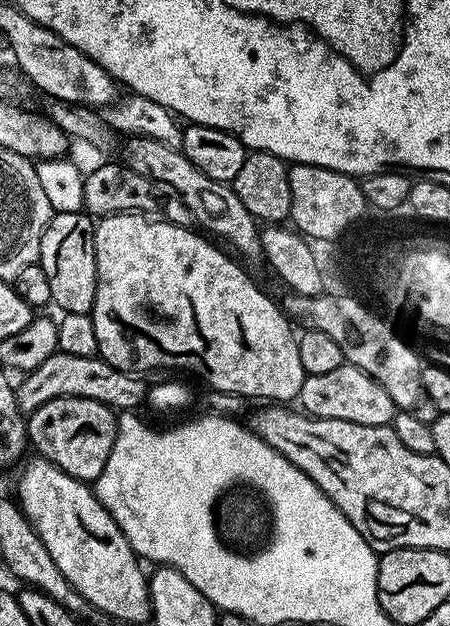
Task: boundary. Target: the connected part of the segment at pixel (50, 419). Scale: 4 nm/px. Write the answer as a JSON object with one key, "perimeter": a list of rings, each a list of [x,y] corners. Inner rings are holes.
{"perimeter":[[[76,396],[53,398],[53,402],[37,406],[26,421],[30,447],[36,448],[42,459],[57,465],[65,474],[84,482],[94,482],[101,470],[105,470],[105,462],[109,462],[113,450],[117,416],[100,400]]]}

